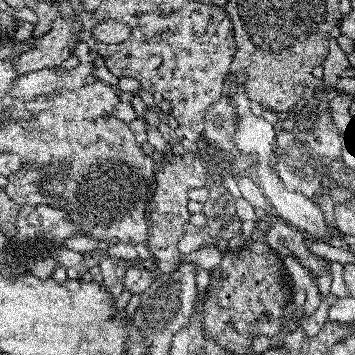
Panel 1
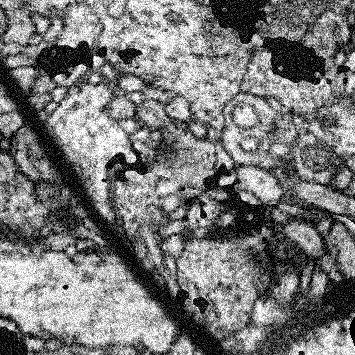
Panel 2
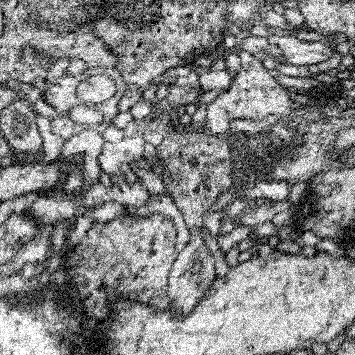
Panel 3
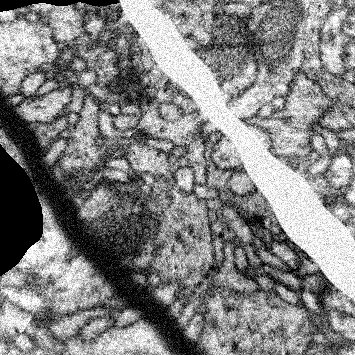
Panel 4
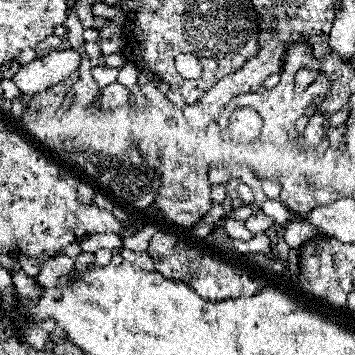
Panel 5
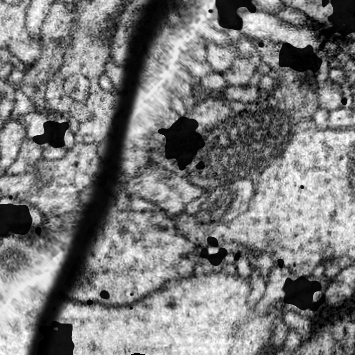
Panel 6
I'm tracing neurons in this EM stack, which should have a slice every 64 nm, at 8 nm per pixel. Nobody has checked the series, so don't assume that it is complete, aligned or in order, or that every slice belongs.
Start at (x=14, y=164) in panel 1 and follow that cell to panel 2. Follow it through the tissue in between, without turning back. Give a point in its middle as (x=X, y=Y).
(x=7, y=124)

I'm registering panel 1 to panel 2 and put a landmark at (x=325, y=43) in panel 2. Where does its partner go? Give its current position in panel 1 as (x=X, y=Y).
(x=307, y=59)

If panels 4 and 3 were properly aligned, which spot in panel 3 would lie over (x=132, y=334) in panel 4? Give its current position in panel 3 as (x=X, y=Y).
(x=288, y=269)

